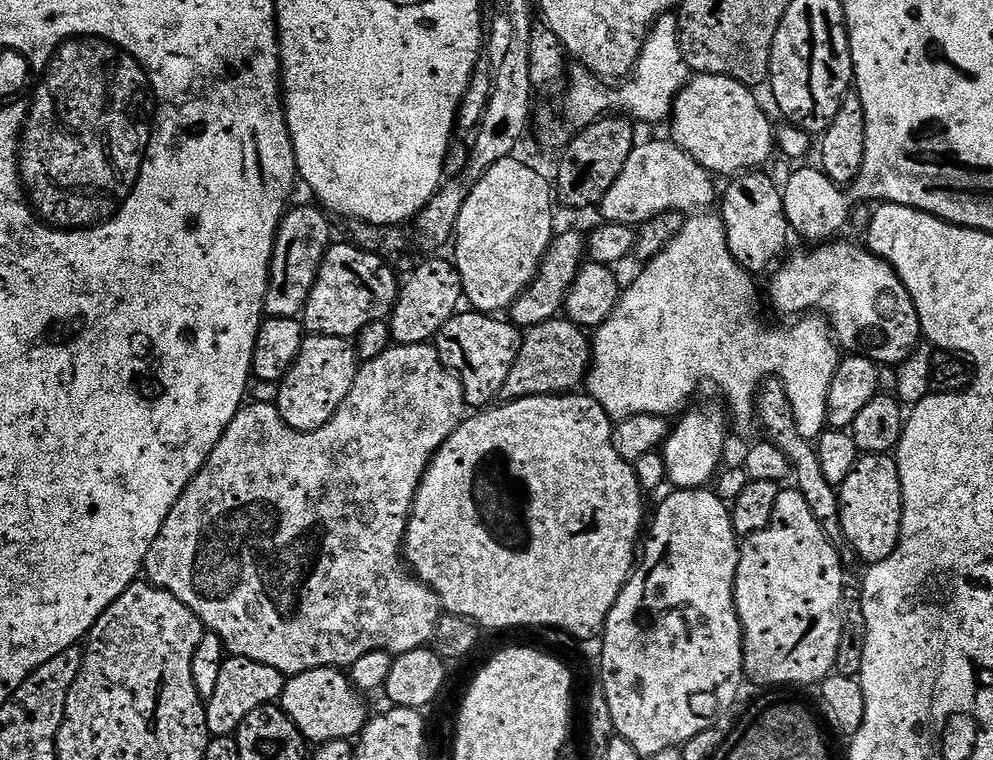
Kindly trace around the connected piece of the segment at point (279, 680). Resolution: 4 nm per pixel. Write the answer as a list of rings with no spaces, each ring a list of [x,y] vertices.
[[[241,656],[229,657],[220,665],[219,674],[214,678],[212,698],[207,703],[208,717],[212,720],[212,726],[219,739],[237,735],[244,725],[244,718],[253,710],[264,704],[279,701],[284,686],[287,682],[285,673],[274,670],[258,661],[250,661]]]

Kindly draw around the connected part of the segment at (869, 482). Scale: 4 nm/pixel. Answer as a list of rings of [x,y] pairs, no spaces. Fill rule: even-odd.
[[[884,456],[877,462],[878,464],[868,464],[864,468],[864,462],[858,461],[854,469],[849,472],[844,484],[842,485],[842,504],[848,510],[843,513],[842,523],[844,529],[844,539],[847,547],[852,547],[857,552],[859,558],[865,565],[880,563],[892,554],[899,540],[899,528],[901,524],[902,502],[899,472],[893,457]]]

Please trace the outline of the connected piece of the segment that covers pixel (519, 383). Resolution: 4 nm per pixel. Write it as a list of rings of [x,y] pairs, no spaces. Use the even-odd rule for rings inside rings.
[[[566,318],[533,324],[527,330],[521,339],[519,354],[513,368],[499,395],[506,402],[520,400],[523,397],[555,395],[565,391],[570,373],[574,370],[573,365],[590,350],[587,335],[573,321]]]

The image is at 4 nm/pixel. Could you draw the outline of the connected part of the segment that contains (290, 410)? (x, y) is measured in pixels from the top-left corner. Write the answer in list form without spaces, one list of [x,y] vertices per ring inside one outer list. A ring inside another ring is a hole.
[[[309,335],[303,341],[298,359],[284,376],[284,389],[280,392],[280,412],[288,423],[287,427],[298,432],[312,432],[329,424],[346,394],[350,394],[350,386],[356,382],[357,367],[357,345],[351,339]]]

